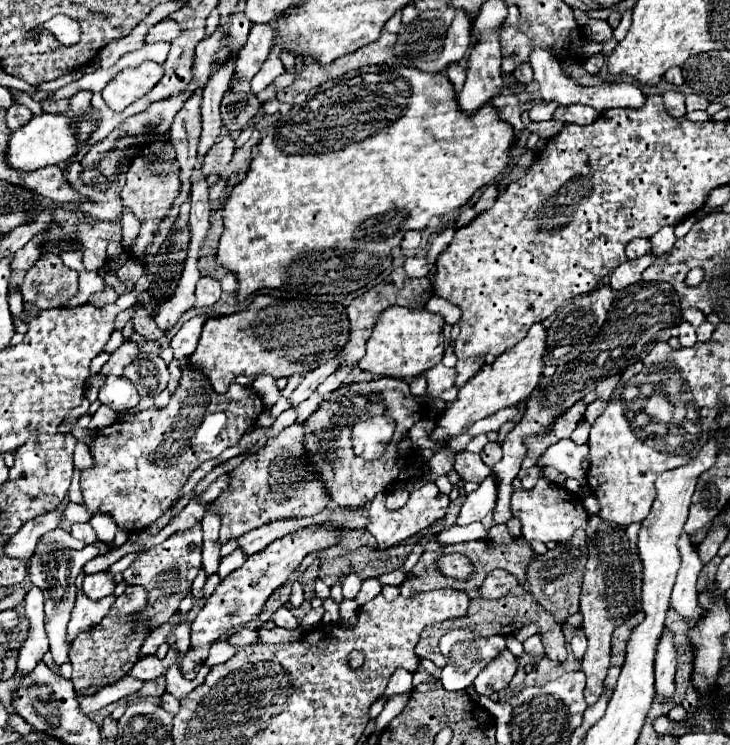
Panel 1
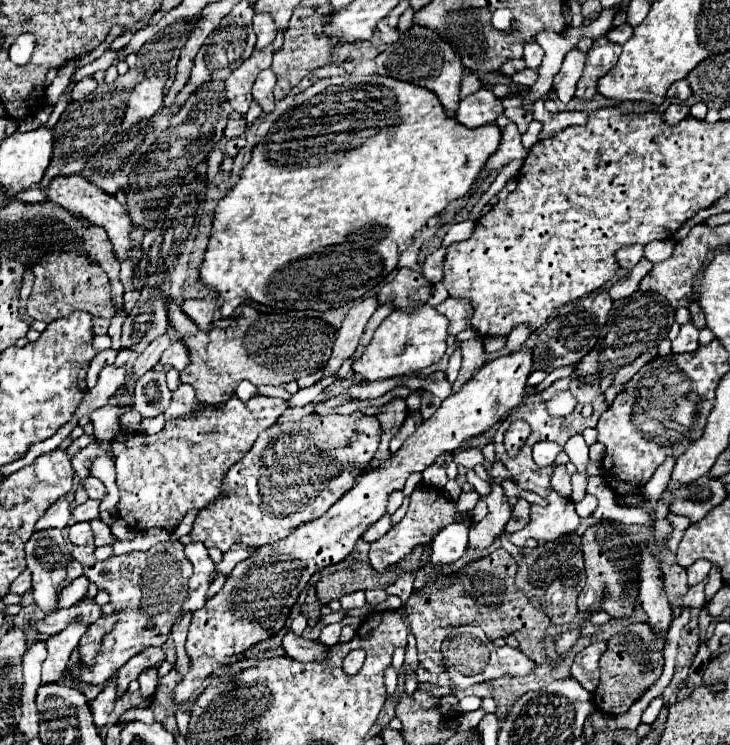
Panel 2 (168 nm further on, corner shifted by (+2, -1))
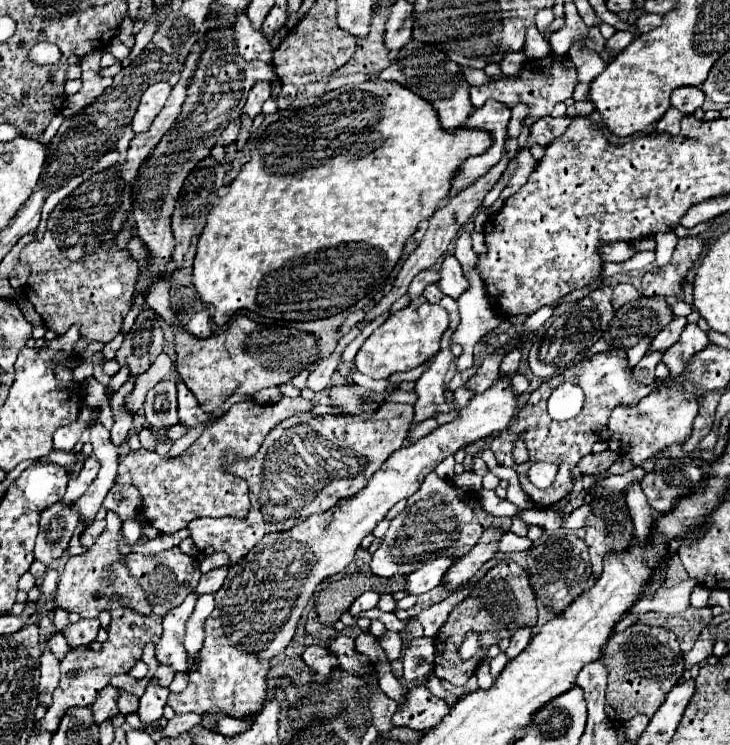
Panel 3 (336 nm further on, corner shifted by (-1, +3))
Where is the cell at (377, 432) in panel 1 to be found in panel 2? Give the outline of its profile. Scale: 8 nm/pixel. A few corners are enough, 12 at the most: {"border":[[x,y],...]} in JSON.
{"border":[[379,420],[273,424],[197,514],[191,540],[259,548],[355,486]]}

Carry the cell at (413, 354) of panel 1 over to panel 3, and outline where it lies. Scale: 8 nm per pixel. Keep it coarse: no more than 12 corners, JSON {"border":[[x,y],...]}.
{"border":[[424,296],[368,336],[356,370],[388,378],[438,354],[448,312]]}

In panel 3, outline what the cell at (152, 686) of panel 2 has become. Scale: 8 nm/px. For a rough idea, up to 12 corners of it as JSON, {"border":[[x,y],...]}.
{"border":[[154,678],[140,698],[138,716],[142,722],[162,718],[170,690]]}

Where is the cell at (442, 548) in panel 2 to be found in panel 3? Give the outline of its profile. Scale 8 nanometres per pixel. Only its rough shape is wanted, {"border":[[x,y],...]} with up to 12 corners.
{"border":[[454,556],[426,560],[408,576],[406,590],[422,594],[438,586]]}

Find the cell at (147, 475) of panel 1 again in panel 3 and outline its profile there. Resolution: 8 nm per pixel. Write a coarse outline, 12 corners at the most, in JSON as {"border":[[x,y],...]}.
{"border":[[312,400],[240,402],[180,456],[130,450],[116,484],[174,534],[200,516],[246,516],[248,484],[222,458],[254,456]]}

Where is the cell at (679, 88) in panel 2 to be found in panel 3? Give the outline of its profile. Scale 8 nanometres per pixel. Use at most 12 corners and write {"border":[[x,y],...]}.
{"border":[[696,86],[672,92],[672,106],[692,114],[704,102],[704,92]]}

